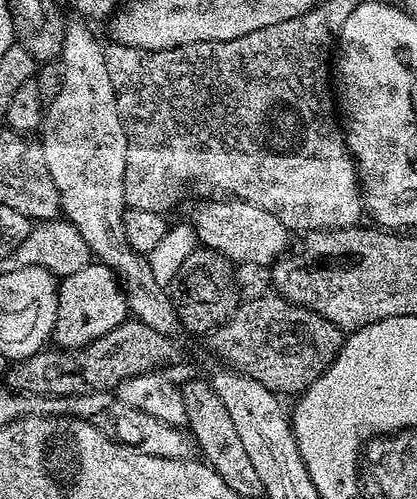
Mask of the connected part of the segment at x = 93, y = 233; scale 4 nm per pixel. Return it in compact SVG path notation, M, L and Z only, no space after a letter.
M74 19L65 25L63 50L59 57L59 94L55 94L53 101L44 109L39 129L45 171L51 174L61 195L64 219L72 222L83 234L90 253L123 281L130 313L151 326L151 330L176 337L179 325L172 295L153 273L148 259L127 242L127 205L123 194L127 138L117 109L115 90L111 86L111 74L107 74L103 44L97 41L96 34L88 28L90 25L84 19Z

